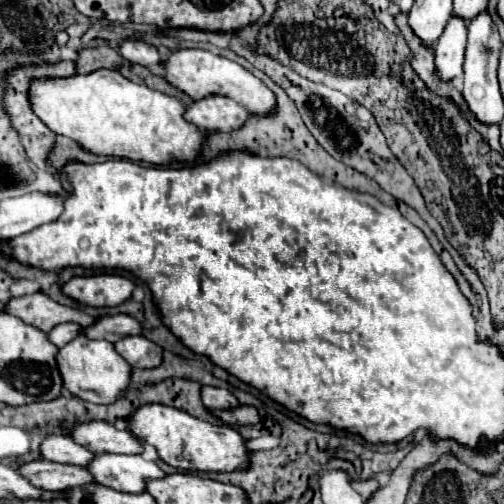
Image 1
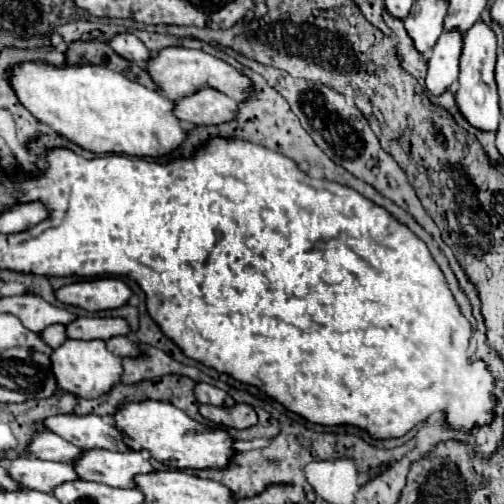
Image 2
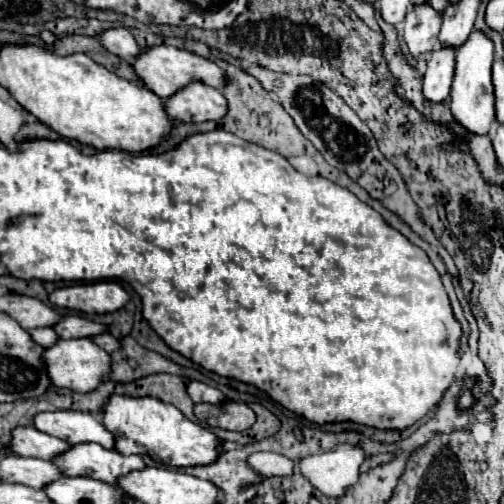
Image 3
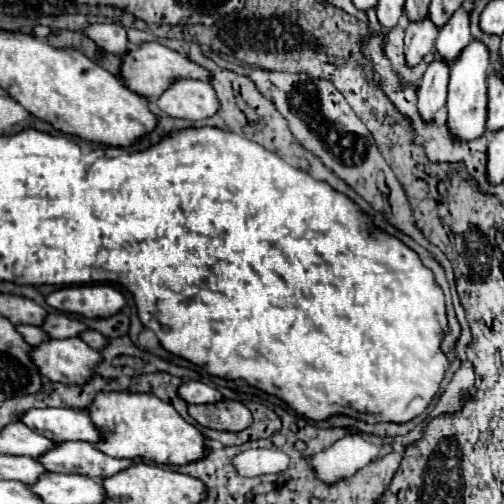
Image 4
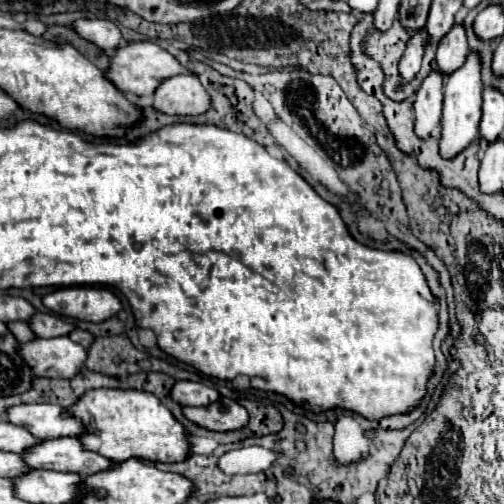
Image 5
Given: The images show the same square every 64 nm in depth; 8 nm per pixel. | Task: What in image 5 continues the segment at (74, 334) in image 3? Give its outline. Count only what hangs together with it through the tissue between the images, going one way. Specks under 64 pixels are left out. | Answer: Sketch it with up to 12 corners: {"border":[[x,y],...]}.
{"border":[[36,312],[30,320],[38,338],[68,336],[76,326],[56,314]]}

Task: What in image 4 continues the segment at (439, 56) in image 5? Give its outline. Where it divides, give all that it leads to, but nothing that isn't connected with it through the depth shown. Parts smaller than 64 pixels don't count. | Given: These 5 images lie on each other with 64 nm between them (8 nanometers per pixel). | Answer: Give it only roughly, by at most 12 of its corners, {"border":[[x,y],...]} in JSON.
{"border":[[460,6],[440,28],[438,56],[452,62],[472,40],[470,10]]}

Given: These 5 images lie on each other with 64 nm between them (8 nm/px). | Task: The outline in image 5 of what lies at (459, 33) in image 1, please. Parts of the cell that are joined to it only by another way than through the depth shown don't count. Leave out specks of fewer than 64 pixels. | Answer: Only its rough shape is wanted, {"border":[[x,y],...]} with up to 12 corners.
{"border":[[432,70],[414,96],[416,134],[428,138],[442,116],[444,74]]}

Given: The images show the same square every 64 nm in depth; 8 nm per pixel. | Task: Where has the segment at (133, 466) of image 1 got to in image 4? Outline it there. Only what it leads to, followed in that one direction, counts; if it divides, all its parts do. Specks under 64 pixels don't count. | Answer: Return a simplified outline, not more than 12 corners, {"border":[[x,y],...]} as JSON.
{"border":[[60,442],[40,456],[50,472],[110,478],[134,464],[92,442]]}

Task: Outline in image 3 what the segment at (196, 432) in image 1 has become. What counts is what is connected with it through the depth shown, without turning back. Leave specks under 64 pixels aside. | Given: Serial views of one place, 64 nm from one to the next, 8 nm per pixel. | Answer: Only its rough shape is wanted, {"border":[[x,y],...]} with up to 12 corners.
{"border":[[112,396],[116,450],[164,466],[206,466],[222,440],[176,406]]}

